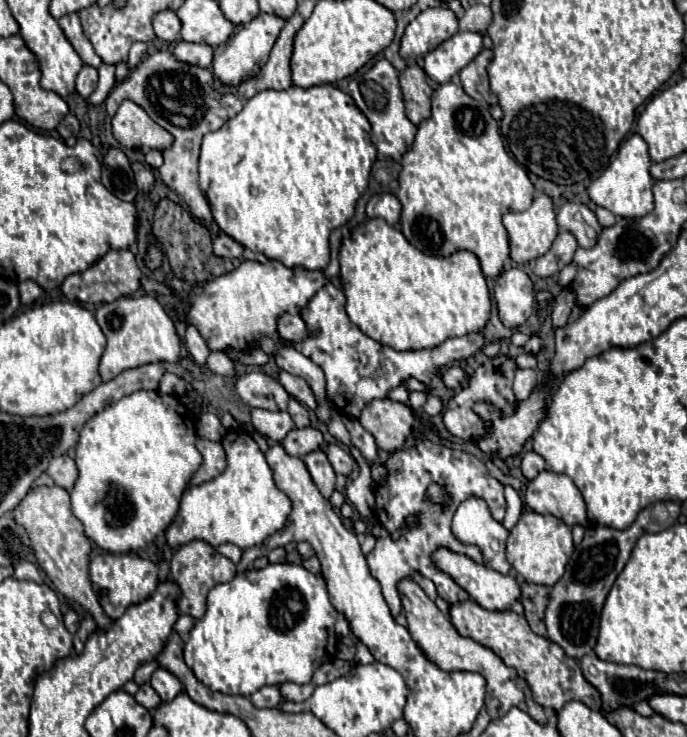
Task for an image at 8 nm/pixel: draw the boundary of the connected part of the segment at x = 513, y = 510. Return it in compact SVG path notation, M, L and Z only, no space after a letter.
M506 484L504 486L504 498L506 498L506 518L504 518L504 526L508 530L512 530L522 514L522 500L518 496L518 492L512 486Z

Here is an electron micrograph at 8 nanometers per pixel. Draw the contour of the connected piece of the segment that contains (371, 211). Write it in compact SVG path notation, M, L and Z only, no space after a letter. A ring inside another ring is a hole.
M376 194L366 204L368 218L384 218L390 226L394 226L400 218L400 200L394 194Z

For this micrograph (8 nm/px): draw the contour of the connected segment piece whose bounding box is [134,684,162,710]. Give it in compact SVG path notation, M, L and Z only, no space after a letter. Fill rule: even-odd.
M142 684L134 698L136 698L136 702L140 702L140 704L142 704L144 708L148 708L148 710L156 708L156 706L162 702L162 700L160 700L160 696L152 690L152 686L150 686L150 684Z

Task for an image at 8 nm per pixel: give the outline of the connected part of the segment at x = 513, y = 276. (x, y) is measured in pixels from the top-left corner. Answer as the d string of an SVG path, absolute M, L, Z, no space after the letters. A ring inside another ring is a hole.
M510 268L500 274L494 286L498 316L506 328L522 326L534 308L534 288L528 274L520 268Z

